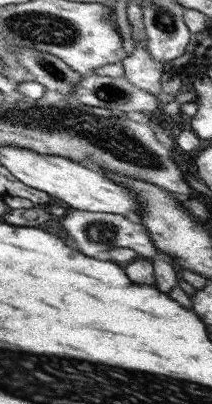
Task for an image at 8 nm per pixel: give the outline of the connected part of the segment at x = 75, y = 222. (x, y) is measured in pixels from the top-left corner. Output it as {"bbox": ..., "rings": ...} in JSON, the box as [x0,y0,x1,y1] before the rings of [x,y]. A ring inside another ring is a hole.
{"bbox":[61,208,157,258],"rings":[[[70,208],[63,215],[61,225],[67,231],[67,235],[75,241],[77,249],[83,255],[89,255],[89,257],[93,257],[97,253],[105,253],[105,251],[109,251],[113,247],[132,249],[140,258],[149,258],[157,252],[157,249],[151,243],[151,239],[147,237],[147,233],[142,229],[143,225],[133,223],[116,213],[81,211]]]}

